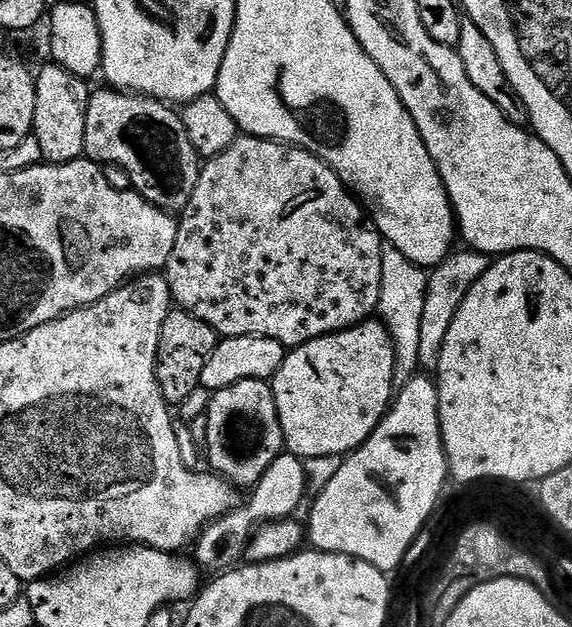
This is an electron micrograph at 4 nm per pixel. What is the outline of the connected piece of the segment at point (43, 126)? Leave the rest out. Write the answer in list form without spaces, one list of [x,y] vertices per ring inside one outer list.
[[[49,65],[37,72],[36,85],[36,117],[32,138],[39,143],[42,159],[47,164],[71,163],[74,159],[83,158],[84,125],[88,117],[88,105],[92,87],[85,78],[74,76],[66,68]]]

